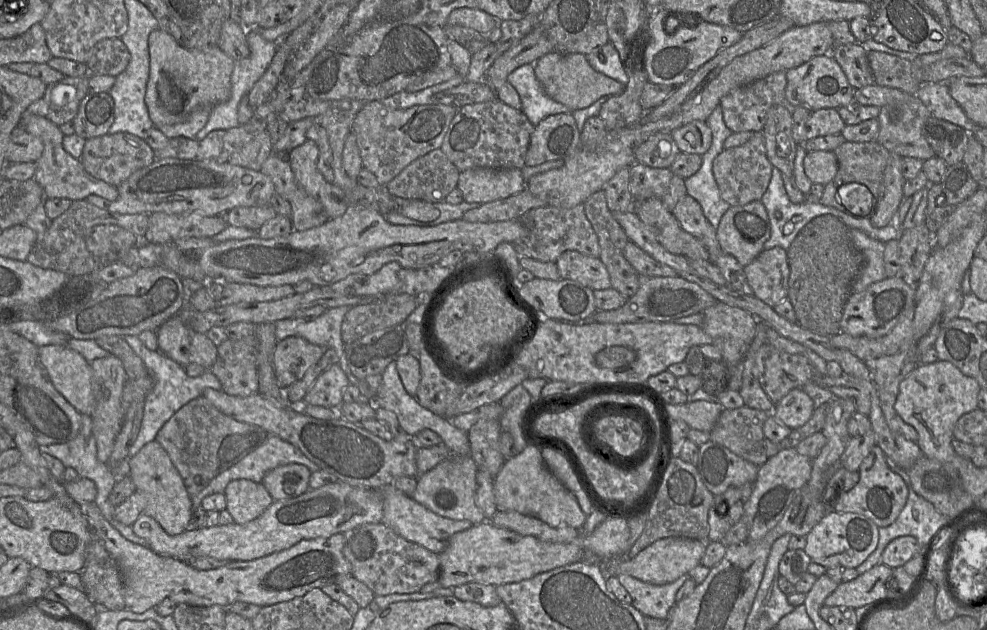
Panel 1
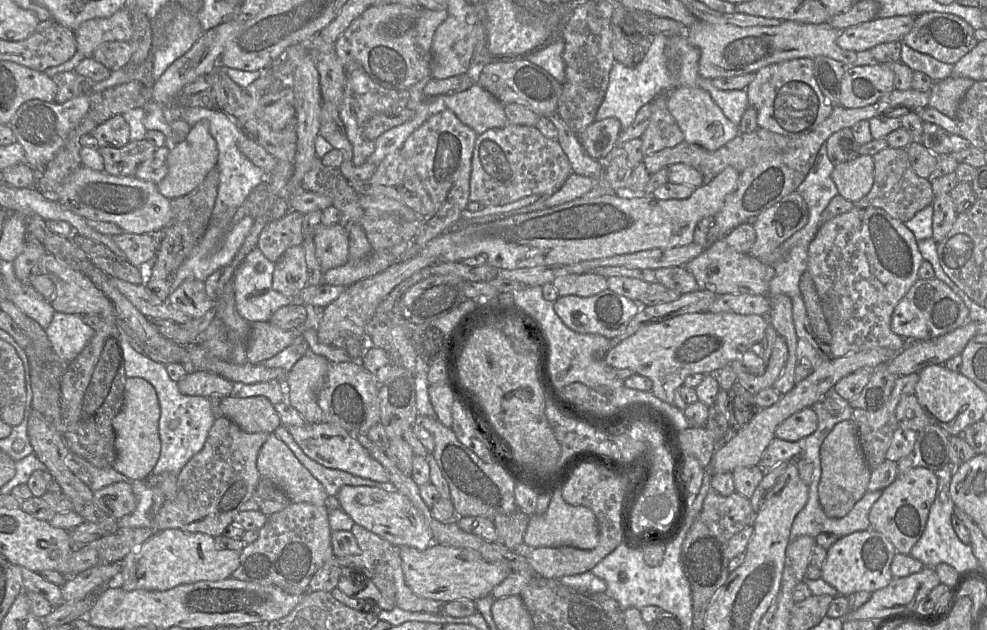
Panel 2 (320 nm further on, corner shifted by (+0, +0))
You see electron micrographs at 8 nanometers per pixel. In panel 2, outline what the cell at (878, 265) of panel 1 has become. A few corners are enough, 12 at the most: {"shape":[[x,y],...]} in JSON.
{"shape":[[854,206],[808,247],[833,357],[900,352],[914,234]]}

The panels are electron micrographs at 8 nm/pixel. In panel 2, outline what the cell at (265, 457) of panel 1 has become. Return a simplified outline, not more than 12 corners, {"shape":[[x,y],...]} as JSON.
{"shape":[[287,427],[273,432],[300,463],[317,479],[328,496],[329,508],[340,508],[335,498],[343,485],[396,488],[327,468],[309,458]]}

